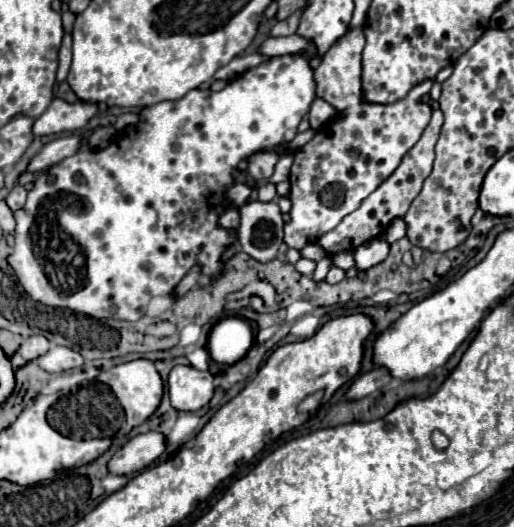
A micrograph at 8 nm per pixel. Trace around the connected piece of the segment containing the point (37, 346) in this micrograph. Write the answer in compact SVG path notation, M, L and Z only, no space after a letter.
M31 336L27 340L23 340L21 348L19 348L19 354L31 362L31 360L37 360L39 356L43 356L45 352L49 350L49 340L47 338L41 338L41 336Z

